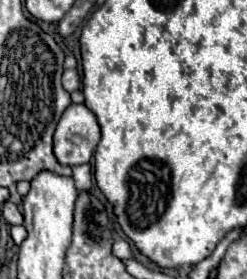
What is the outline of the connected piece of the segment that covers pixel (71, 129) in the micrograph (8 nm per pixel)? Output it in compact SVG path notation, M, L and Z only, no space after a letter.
M71 103L57 123L53 151L63 165L91 161L101 139L101 127L95 113L85 103Z

